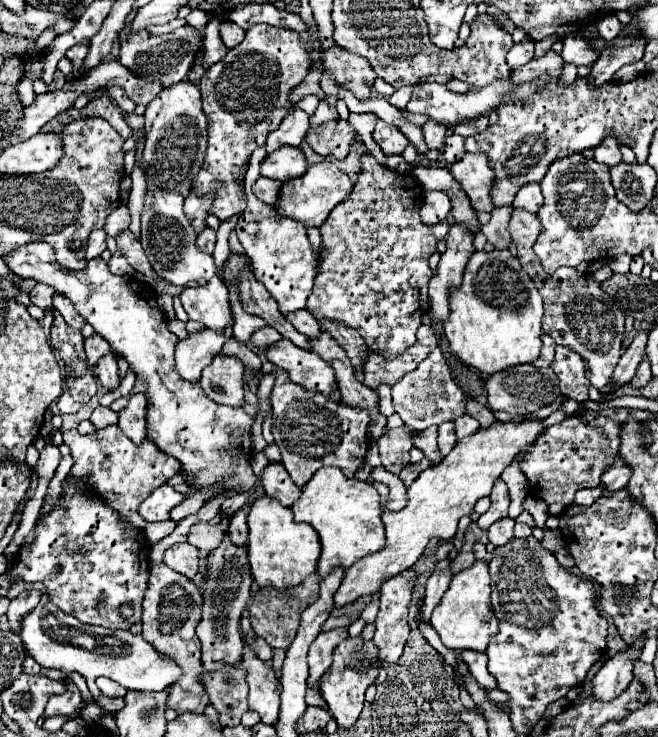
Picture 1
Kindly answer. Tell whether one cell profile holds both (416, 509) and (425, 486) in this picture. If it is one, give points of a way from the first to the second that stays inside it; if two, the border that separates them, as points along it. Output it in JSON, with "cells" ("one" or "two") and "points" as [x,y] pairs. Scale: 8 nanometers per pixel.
{"cells":"one","points":[[426,503]]}

